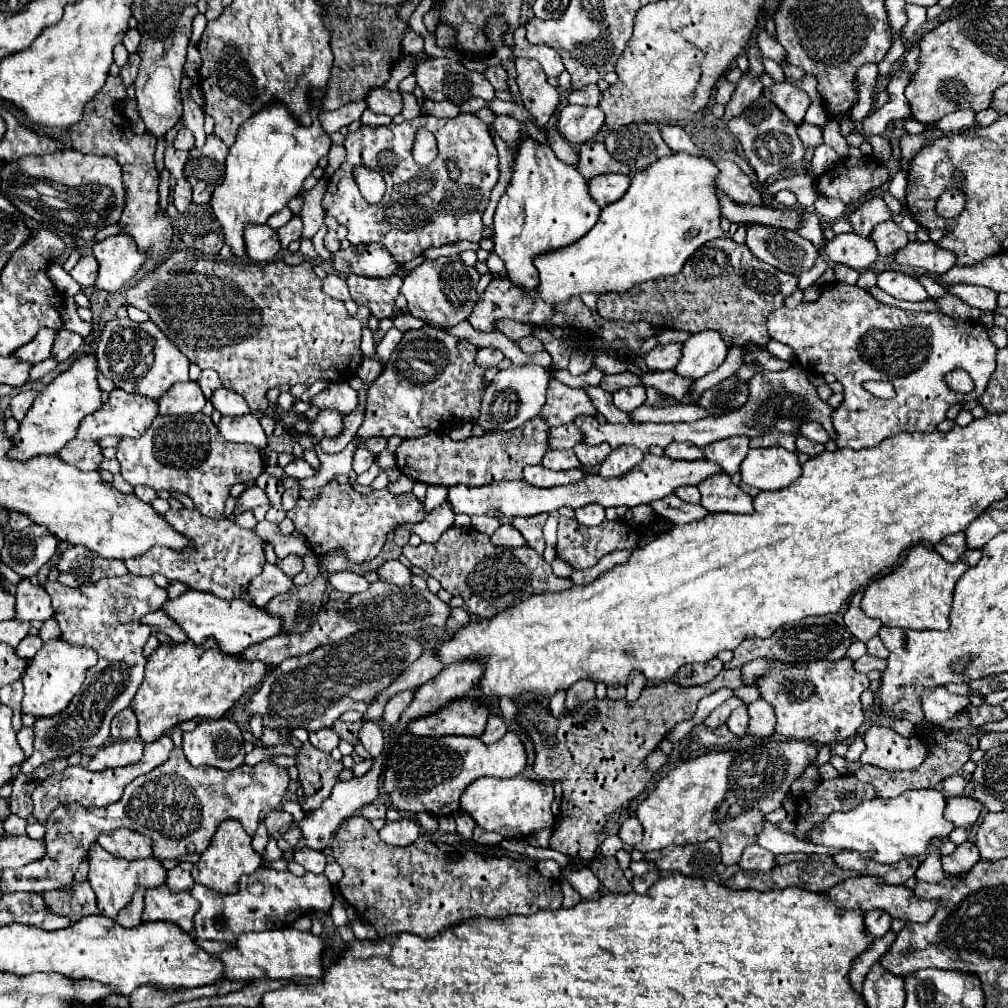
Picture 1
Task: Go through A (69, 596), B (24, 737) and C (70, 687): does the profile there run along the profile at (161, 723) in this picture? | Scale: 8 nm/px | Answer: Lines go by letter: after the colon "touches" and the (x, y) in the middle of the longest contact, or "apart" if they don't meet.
A: touches (141, 683)
B: apart
C: apart

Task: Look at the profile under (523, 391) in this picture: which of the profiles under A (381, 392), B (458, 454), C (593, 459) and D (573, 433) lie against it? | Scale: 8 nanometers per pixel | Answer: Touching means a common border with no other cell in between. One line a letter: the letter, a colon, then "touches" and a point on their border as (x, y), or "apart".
A: touches (480, 405)
B: touches (513, 430)
C: apart
D: apart

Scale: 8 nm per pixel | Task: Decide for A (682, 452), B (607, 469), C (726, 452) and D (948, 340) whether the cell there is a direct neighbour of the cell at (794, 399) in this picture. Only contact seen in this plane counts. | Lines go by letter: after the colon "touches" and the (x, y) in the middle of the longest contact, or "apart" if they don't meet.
A: touches (685, 441)
B: touches (629, 446)
C: touches (725, 439)
D: touches (832, 420)

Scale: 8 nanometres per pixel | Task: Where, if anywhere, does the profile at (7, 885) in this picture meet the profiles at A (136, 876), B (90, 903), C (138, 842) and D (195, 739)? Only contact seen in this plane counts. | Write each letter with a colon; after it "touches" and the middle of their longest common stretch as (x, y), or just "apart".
A: touches (88, 848)
B: touches (51, 889)
C: touches (132, 831)
D: touches (207, 764)

